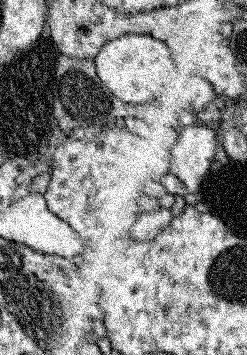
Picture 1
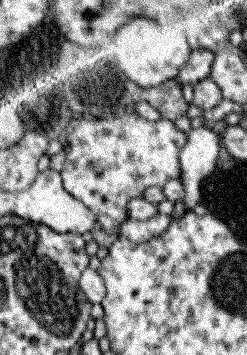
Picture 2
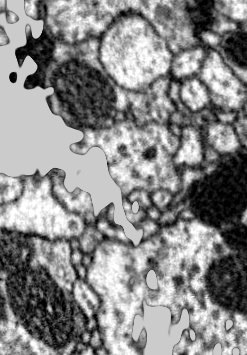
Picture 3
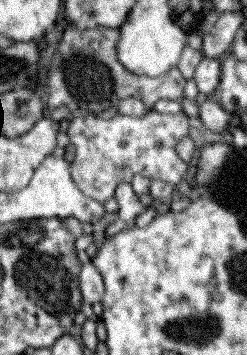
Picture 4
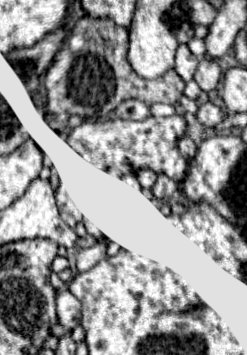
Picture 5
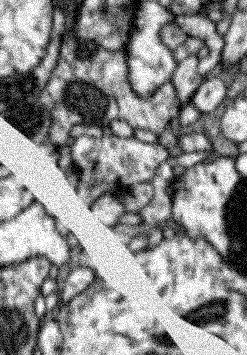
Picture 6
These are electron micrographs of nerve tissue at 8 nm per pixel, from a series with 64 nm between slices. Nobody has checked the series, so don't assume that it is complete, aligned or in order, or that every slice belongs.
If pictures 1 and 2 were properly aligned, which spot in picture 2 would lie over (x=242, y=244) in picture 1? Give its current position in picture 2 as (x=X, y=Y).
(x=243, y=249)

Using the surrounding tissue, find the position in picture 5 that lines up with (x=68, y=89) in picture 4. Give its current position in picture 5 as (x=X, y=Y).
(x=71, y=92)

